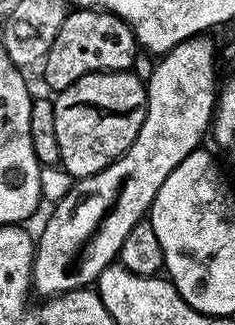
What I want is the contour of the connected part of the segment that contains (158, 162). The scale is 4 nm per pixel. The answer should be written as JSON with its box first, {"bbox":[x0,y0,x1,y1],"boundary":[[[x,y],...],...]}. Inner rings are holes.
{"bbox":[32,37,219,297],"boundary":[[[198,37],[196,39],[184,39],[179,45],[175,45],[175,49],[171,49],[165,55],[160,56],[156,60],[157,63],[153,67],[153,72],[147,75],[145,92],[147,93],[147,109],[143,117],[143,129],[139,129],[139,133],[135,137],[135,141],[131,141],[131,145],[125,152],[116,159],[111,165],[107,165],[99,173],[88,175],[86,179],[76,180],[72,185],[73,188],[58,201],[53,207],[53,212],[49,215],[49,220],[45,223],[45,228],[38,234],[35,239],[35,250],[33,253],[33,285],[32,290],[41,294],[41,297],[52,297],[54,295],[66,295],[69,291],[80,291],[88,288],[90,285],[96,284],[99,273],[103,273],[103,269],[107,269],[107,265],[111,265],[120,256],[123,249],[123,241],[127,241],[127,233],[131,233],[131,229],[135,229],[135,225],[142,222],[149,214],[149,207],[155,201],[155,193],[159,193],[159,185],[163,185],[163,181],[167,181],[167,177],[171,177],[171,169],[175,169],[175,165],[179,165],[179,161],[183,161],[183,157],[187,157],[193,151],[198,150],[202,146],[201,138],[205,135],[205,130],[209,127],[213,115],[215,119],[215,108],[219,103],[219,79],[217,83],[217,51],[213,48],[213,43],[209,37]]]}

